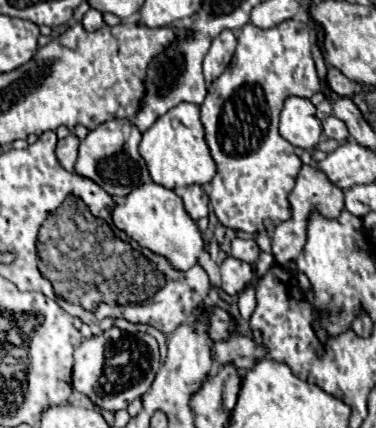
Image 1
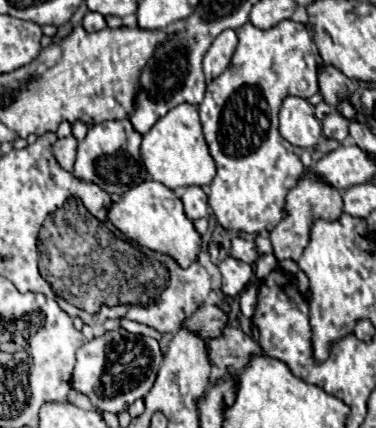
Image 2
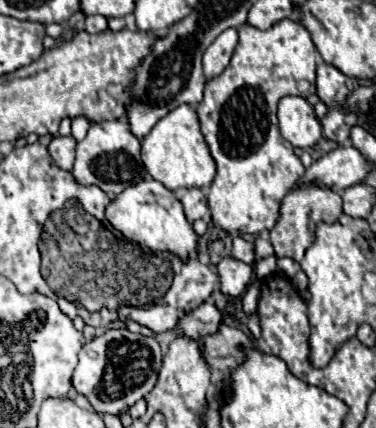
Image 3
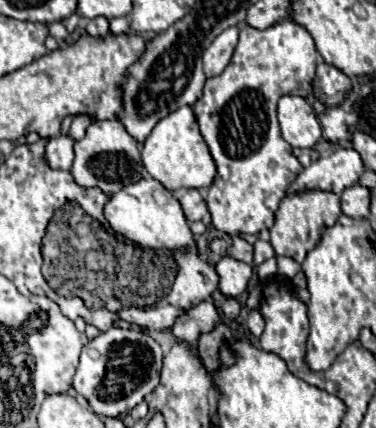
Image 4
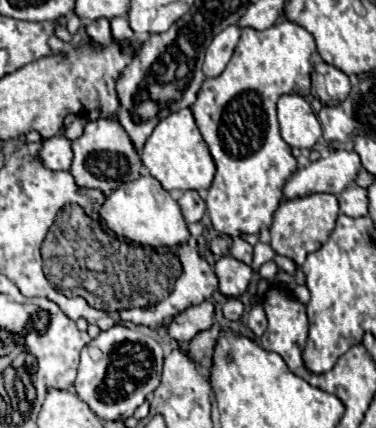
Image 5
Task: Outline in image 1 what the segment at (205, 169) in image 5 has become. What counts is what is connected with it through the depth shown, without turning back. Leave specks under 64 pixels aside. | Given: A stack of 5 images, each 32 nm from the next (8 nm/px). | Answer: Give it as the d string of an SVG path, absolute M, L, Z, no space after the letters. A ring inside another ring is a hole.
M178 104L160 116L144 134L140 142L140 154L146 160L150 176L164 188L180 188L190 184L208 184L216 174L216 164L210 156L204 140L204 128L200 122L200 108L196 104Z

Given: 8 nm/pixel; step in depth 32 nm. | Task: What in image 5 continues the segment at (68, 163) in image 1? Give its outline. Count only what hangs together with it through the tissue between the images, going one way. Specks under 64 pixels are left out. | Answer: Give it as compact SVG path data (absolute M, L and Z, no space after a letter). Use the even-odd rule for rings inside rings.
M54 136L44 140L44 146L40 150L40 160L50 170L68 170L72 164L72 148L70 140L66 136Z

